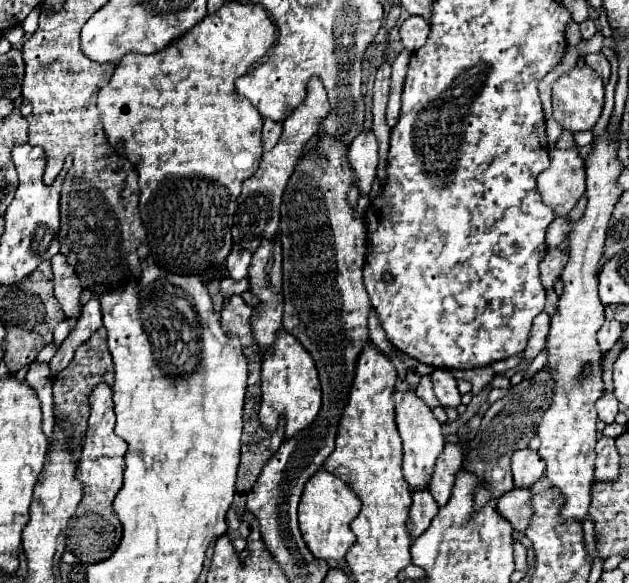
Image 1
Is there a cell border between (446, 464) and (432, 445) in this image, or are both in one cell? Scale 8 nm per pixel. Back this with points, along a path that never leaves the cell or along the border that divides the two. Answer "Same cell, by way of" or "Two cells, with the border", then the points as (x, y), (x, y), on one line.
Two cells, with the border (428, 490), (431, 477), (433, 476), (434, 468), (437, 464), (437, 459), (441, 456), (441, 453), (443, 452), (446, 442)

